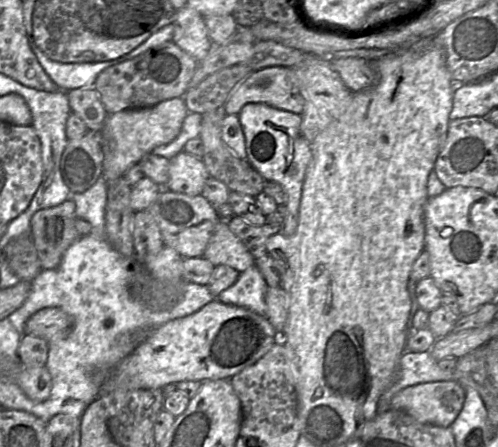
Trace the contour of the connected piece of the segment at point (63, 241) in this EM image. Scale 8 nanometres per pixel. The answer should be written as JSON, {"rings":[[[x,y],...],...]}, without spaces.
{"rings":[[[72,199],[35,212],[30,220],[30,235],[42,269],[55,269],[65,251],[80,238],[75,228],[76,205]]]}

